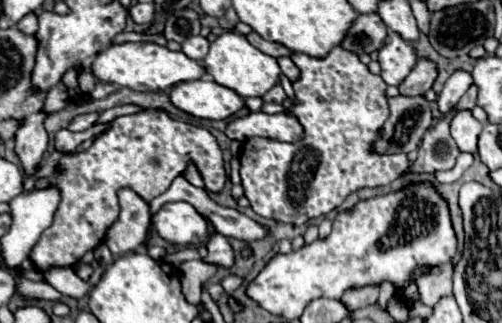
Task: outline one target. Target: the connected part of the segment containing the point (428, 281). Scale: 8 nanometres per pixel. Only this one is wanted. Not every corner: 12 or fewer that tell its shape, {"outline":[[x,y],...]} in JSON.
{"outline":[[452,263],[440,275],[422,275],[416,283],[420,301],[432,307],[446,293]]}

